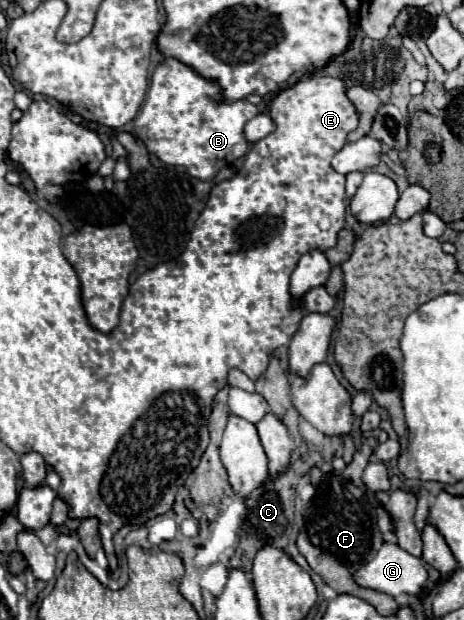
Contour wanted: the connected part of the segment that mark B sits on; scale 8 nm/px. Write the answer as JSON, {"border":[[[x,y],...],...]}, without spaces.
{"border":[[[167,57],[153,71],[147,99],[133,121],[133,133],[163,163],[181,165],[197,179],[213,179],[221,167],[231,165],[249,151],[243,125],[257,115],[259,109],[247,99],[227,101],[217,81],[201,77],[175,57]]]}

